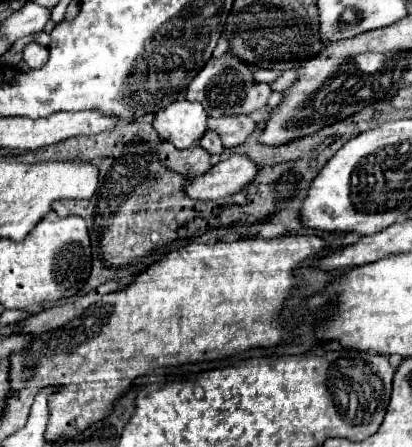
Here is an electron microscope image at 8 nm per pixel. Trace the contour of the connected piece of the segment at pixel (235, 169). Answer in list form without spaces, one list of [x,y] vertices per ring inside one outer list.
[[[231,155],[229,159],[213,165],[205,175],[189,179],[183,185],[183,191],[187,197],[197,201],[213,201],[237,193],[249,183],[249,179],[253,179],[255,173],[257,167],[253,161],[243,155]]]

